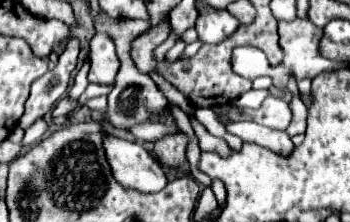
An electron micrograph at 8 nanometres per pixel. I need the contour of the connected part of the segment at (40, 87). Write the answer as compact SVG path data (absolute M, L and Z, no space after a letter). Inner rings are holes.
M69 38L65 52L59 56L57 66L51 70L51 74L45 74L43 78L37 78L31 84L31 96L25 106L25 114L17 122L21 130L27 130L37 118L51 112L55 102L65 96L71 72L75 70L77 64L77 54L79 54L79 42L75 38Z

